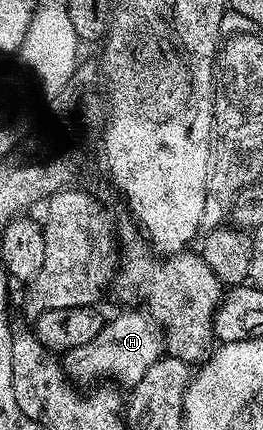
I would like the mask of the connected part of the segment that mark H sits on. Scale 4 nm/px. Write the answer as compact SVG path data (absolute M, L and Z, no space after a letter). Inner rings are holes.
M128 309L114 322L107 322L99 334L85 345L63 354L62 364L71 382L78 385L92 385L108 380L112 383L121 381L123 388L130 388L139 383L151 365L163 356L165 339L162 329L144 309ZM109 378L109 379L106 379Z

